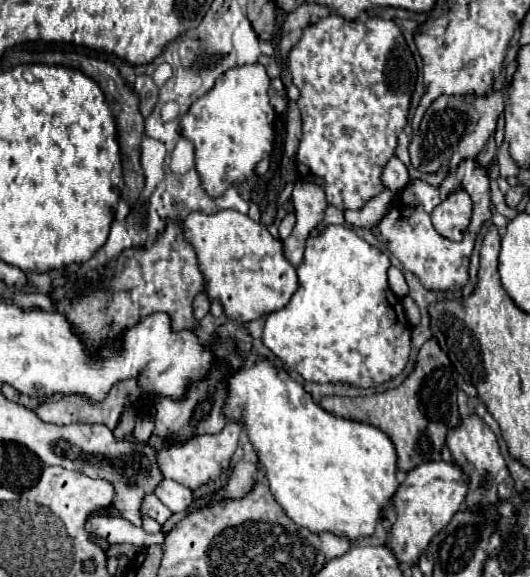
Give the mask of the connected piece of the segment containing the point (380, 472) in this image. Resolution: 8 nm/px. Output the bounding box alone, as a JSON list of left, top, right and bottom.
[223,357,397,539]

